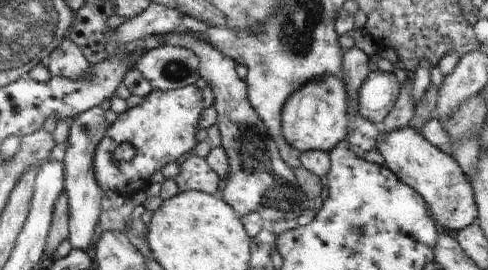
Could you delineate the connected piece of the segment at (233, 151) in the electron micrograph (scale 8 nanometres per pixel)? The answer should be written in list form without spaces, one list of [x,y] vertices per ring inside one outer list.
[[[177,28],[175,32],[162,37],[167,45],[190,48],[198,59],[198,75],[212,90],[216,109],[216,127],[220,135],[220,145],[228,163],[228,179],[224,189],[217,196],[229,204],[241,218],[248,213],[258,213],[266,226],[274,221],[295,219],[309,205],[290,167],[278,155],[274,140],[268,135],[259,114],[247,99],[247,83],[236,76],[235,63],[229,56],[216,51],[205,41],[196,39],[194,32]]]

